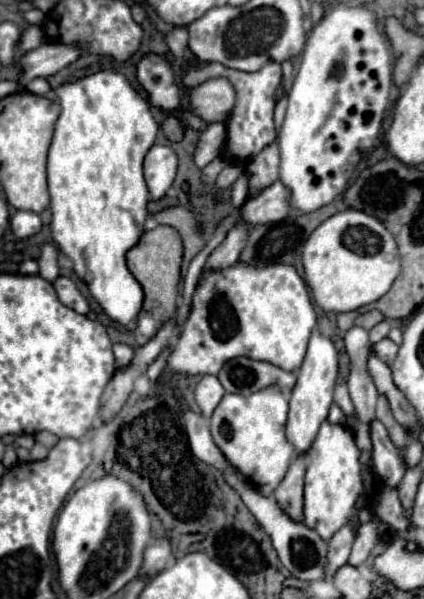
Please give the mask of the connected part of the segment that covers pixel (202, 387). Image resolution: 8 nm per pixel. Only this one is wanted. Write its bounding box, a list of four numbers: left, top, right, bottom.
[196,376,226,418]

